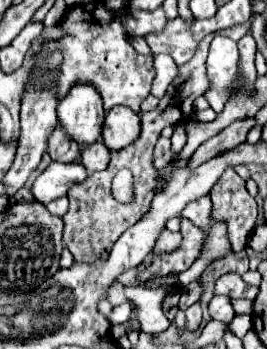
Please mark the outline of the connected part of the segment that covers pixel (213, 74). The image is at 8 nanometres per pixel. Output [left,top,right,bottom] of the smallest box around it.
[203,34,239,114]

